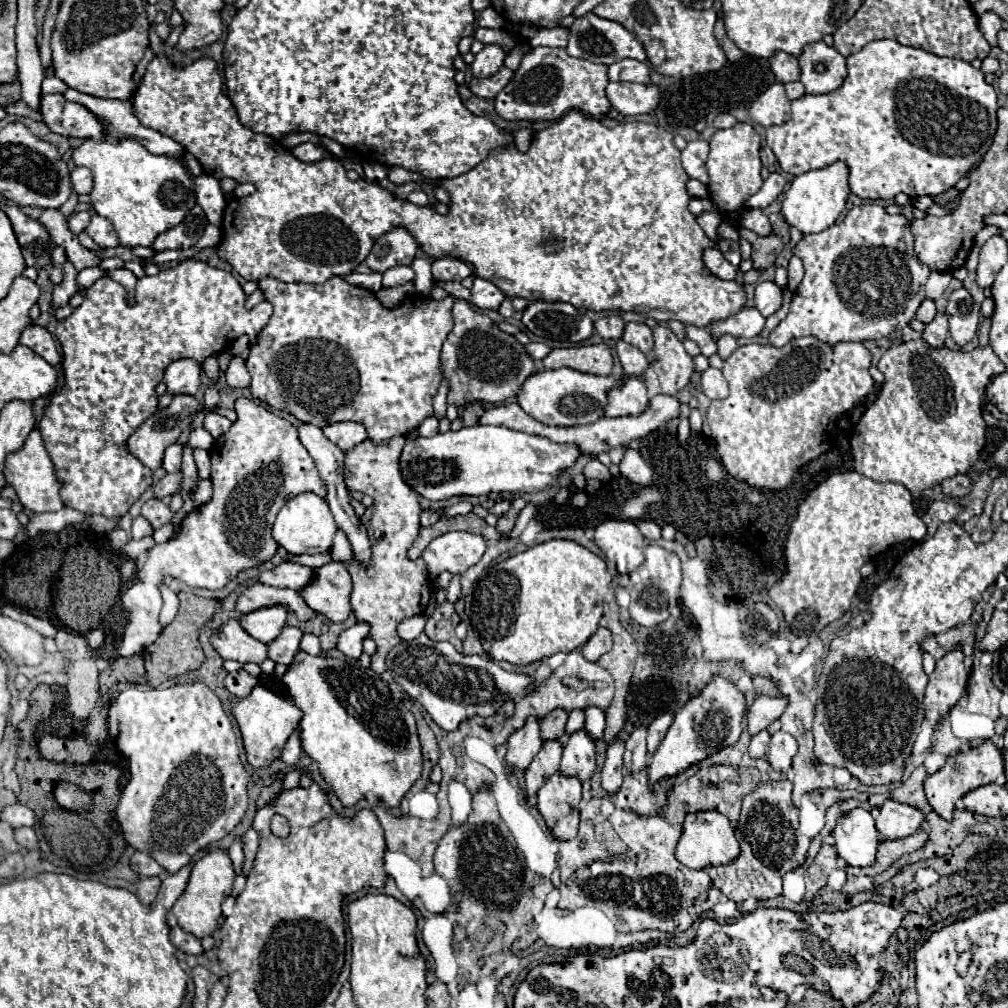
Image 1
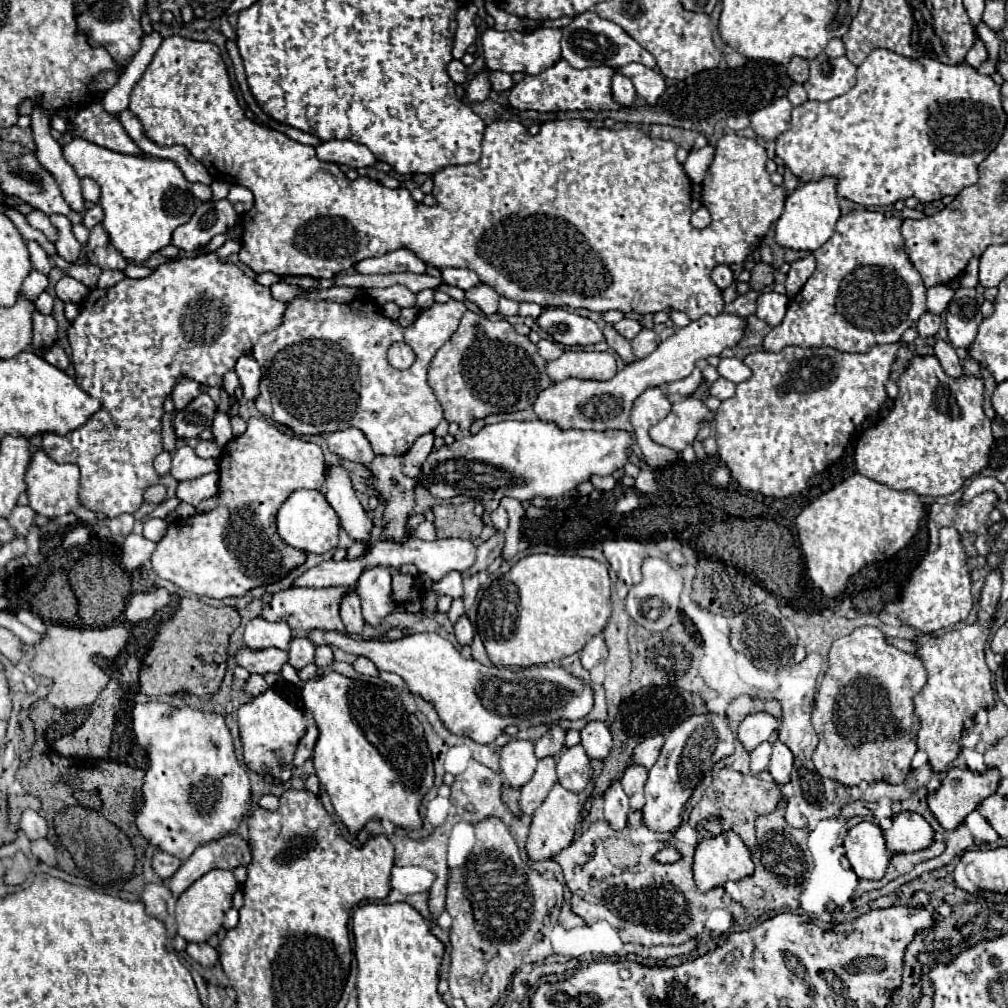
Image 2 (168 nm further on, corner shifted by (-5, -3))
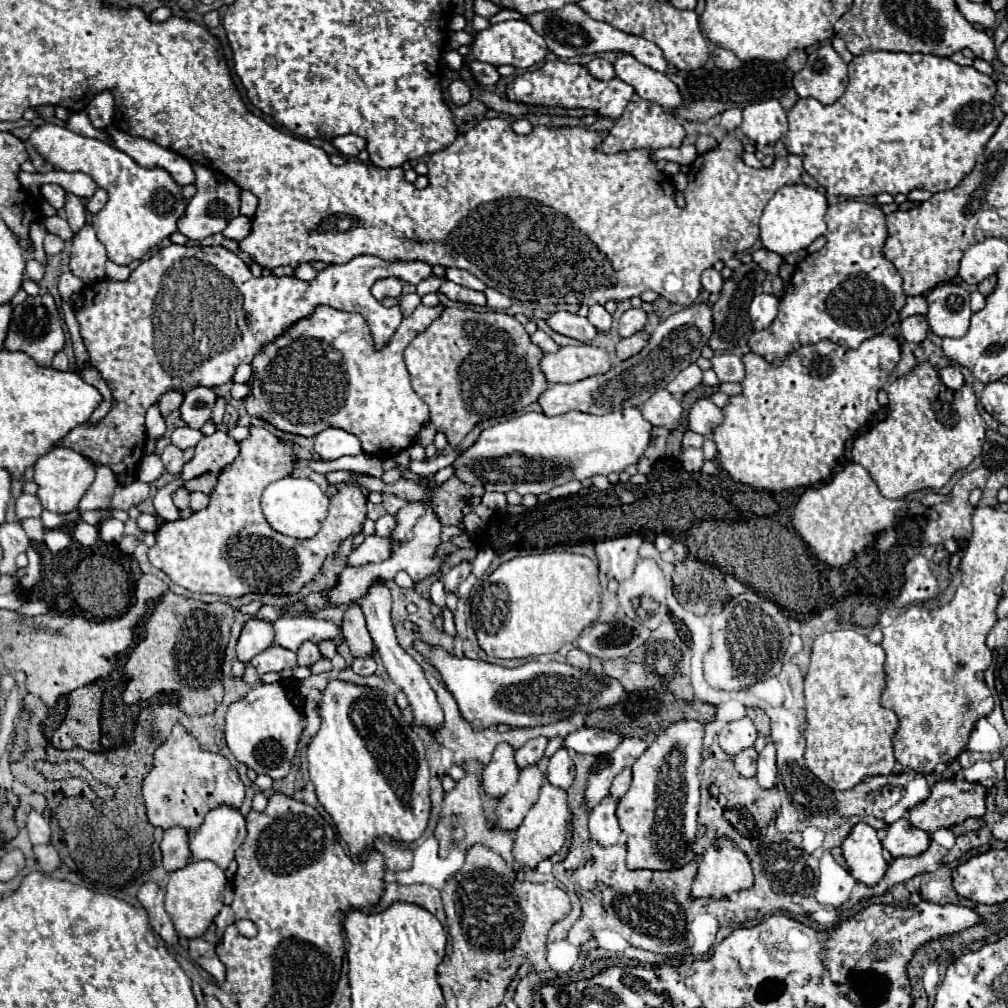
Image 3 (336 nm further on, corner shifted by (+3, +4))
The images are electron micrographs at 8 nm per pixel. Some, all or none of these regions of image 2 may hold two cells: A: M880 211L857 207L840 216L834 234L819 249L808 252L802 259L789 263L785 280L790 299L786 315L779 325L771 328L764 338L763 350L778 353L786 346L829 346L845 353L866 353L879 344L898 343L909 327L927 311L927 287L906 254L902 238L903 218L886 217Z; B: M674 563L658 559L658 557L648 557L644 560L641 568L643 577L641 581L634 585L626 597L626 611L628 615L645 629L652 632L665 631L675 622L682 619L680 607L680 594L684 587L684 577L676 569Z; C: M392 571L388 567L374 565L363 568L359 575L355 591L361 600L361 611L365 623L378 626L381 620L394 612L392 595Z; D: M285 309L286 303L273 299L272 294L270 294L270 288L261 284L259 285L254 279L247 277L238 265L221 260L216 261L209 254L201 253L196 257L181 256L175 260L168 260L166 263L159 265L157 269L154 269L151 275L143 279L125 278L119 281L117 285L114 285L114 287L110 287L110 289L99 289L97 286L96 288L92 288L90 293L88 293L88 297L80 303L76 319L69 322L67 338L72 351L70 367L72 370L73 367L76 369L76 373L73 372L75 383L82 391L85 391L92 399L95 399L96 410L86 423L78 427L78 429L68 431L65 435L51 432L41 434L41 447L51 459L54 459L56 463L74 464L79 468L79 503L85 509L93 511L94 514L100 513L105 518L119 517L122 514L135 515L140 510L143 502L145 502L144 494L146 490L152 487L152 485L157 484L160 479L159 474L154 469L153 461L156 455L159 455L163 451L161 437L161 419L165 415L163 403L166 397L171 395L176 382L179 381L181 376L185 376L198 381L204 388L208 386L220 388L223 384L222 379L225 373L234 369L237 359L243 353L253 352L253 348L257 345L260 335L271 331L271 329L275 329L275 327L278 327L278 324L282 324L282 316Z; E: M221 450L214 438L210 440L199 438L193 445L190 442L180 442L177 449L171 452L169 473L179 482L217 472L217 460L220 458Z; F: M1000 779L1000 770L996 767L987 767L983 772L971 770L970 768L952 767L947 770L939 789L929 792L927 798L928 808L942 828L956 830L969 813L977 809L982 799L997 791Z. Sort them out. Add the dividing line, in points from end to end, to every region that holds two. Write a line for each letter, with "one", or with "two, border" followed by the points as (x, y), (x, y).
A: two, border (811, 251), (815, 260), (814, 270), (790, 299)
B: one
C: one
D: one
E: two, border (193, 445), (193, 450), (201, 458), (211, 457), (217, 459)
F: one

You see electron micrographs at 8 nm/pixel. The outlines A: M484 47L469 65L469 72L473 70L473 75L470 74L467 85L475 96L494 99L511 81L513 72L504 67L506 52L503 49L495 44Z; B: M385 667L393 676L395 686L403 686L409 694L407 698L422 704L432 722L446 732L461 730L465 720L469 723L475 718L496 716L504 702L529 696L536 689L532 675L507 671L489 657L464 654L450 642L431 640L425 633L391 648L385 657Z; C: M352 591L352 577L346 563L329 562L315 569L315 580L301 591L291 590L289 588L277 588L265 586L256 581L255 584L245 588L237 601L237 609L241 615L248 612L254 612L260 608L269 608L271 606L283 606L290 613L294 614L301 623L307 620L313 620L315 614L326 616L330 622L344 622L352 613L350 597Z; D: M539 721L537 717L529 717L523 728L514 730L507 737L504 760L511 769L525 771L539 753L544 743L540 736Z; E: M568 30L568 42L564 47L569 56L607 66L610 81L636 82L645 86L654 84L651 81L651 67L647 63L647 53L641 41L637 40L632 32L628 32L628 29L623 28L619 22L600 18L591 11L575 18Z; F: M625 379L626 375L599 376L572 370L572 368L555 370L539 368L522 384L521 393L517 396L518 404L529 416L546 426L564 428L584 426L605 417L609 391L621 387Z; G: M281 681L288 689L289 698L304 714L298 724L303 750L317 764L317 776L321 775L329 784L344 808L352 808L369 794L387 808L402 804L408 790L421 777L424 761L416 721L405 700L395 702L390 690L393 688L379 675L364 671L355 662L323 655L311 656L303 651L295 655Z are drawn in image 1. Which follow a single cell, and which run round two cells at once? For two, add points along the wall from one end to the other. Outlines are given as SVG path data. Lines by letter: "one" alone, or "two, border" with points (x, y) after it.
A: two, border (503, 67), (489, 77), (471, 78)
B: one
C: two, border (300, 591), (300, 596), (316, 612)
D: one
E: two, border (646, 62), (627, 57), (607, 66)
F: one
G: one

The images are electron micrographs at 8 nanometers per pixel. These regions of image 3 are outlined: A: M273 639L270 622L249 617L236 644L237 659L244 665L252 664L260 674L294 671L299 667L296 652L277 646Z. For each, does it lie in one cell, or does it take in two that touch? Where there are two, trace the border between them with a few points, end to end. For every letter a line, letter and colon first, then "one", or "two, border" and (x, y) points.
A: two, border (273, 643), (264, 651), (257, 653), (248, 662)

